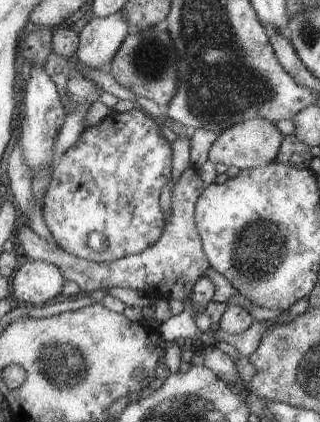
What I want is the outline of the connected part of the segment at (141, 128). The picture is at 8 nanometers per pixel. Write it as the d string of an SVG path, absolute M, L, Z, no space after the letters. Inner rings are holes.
M138 107L128 112L109 113L95 126L83 130L79 141L60 157L40 203L56 243L66 252L91 262L112 262L141 253L162 238L166 220L159 199L163 187L173 181L174 148L163 137L160 123ZM91 231L101 231L106 236L108 247L105 251L99 253L89 247Z

